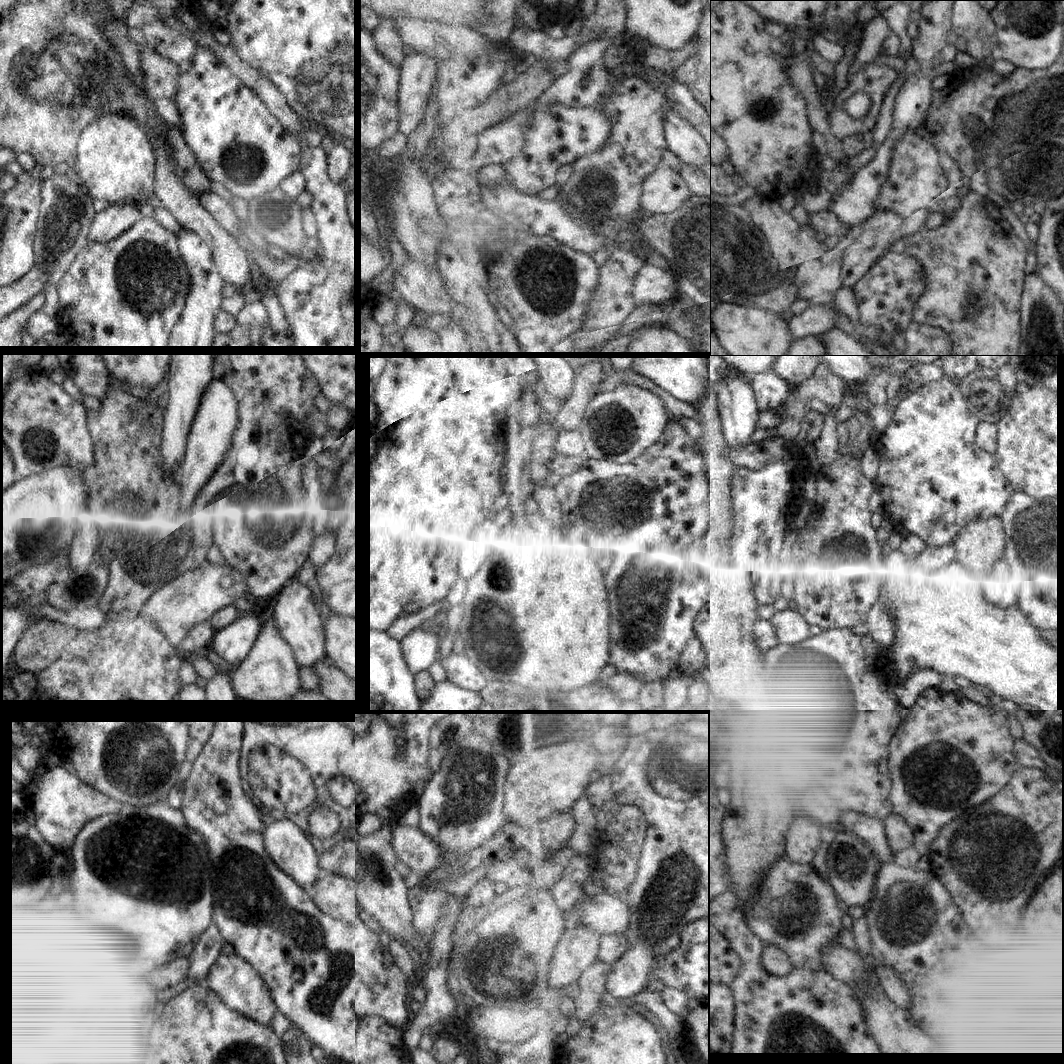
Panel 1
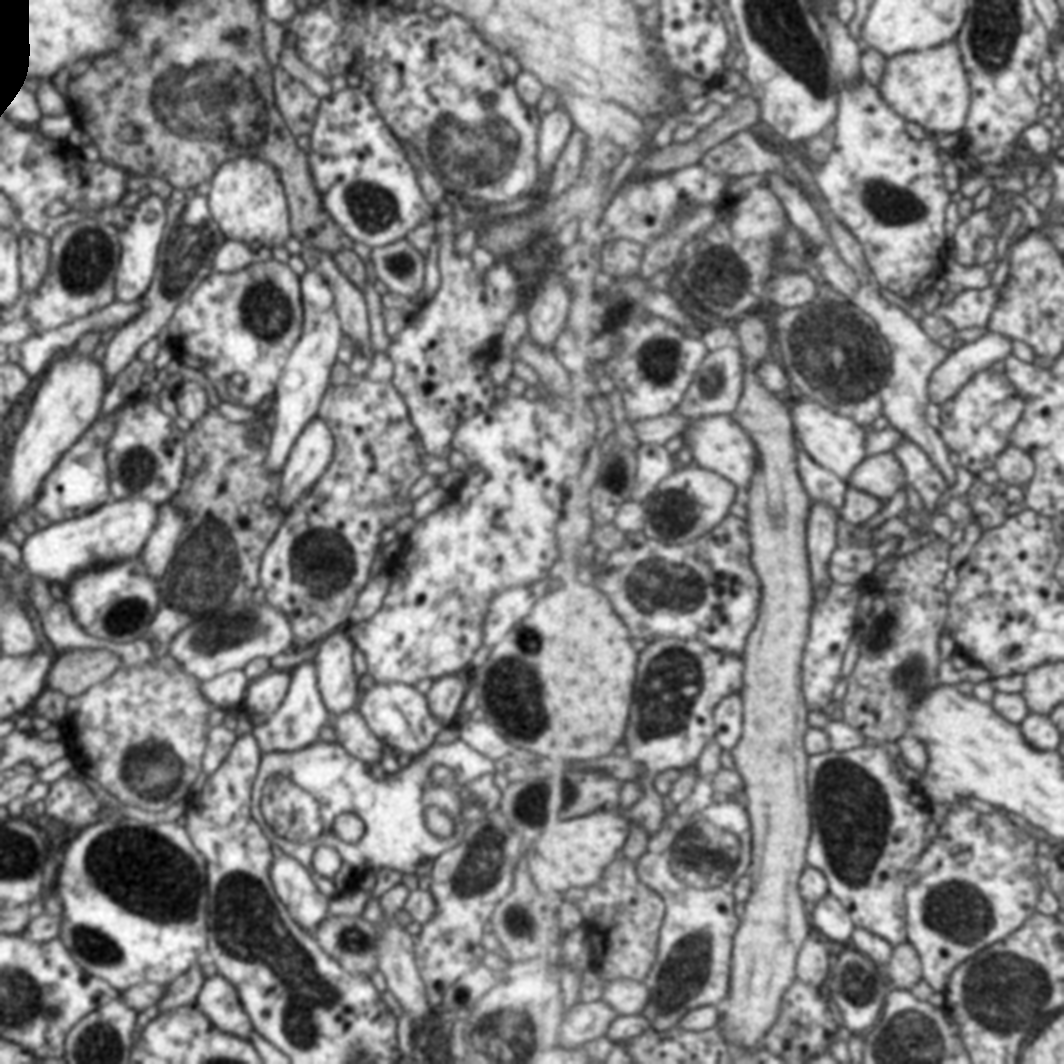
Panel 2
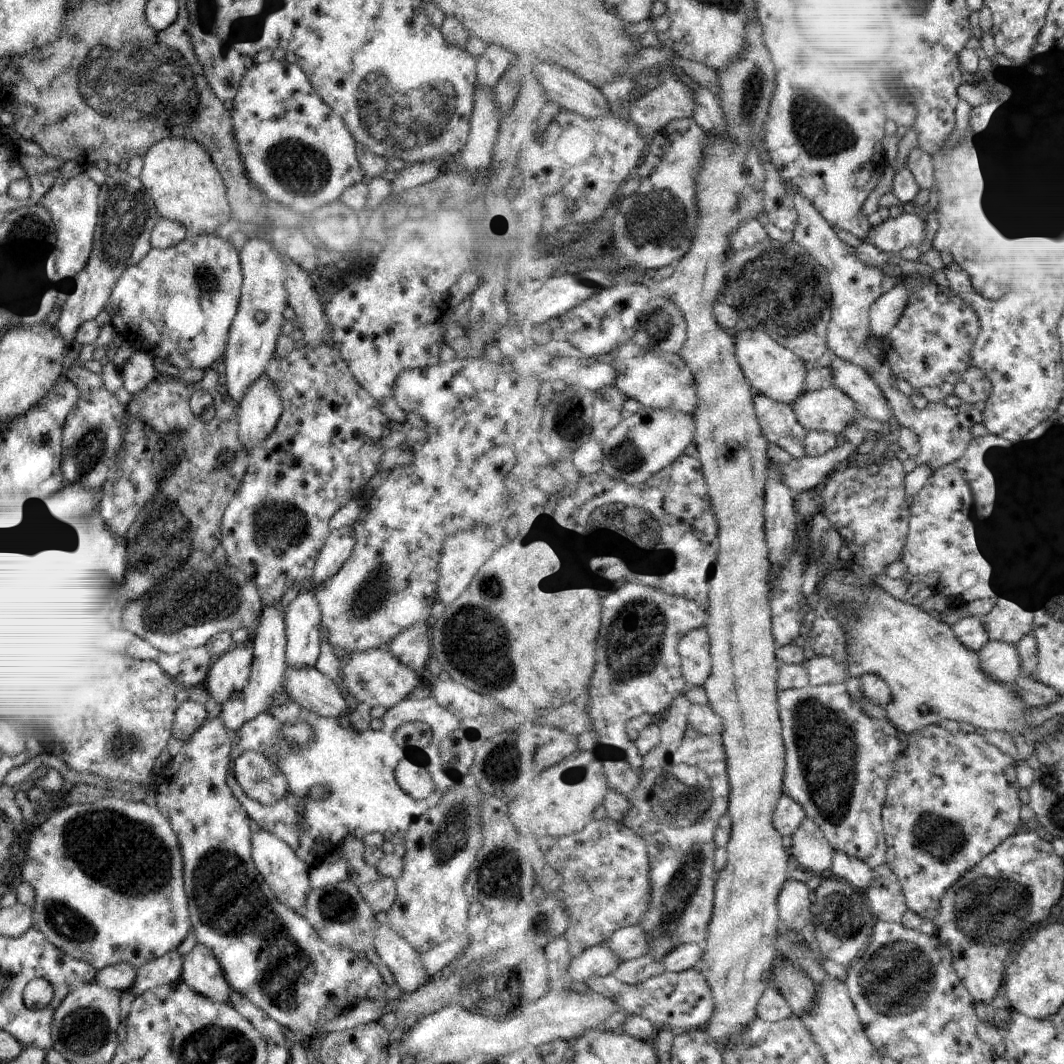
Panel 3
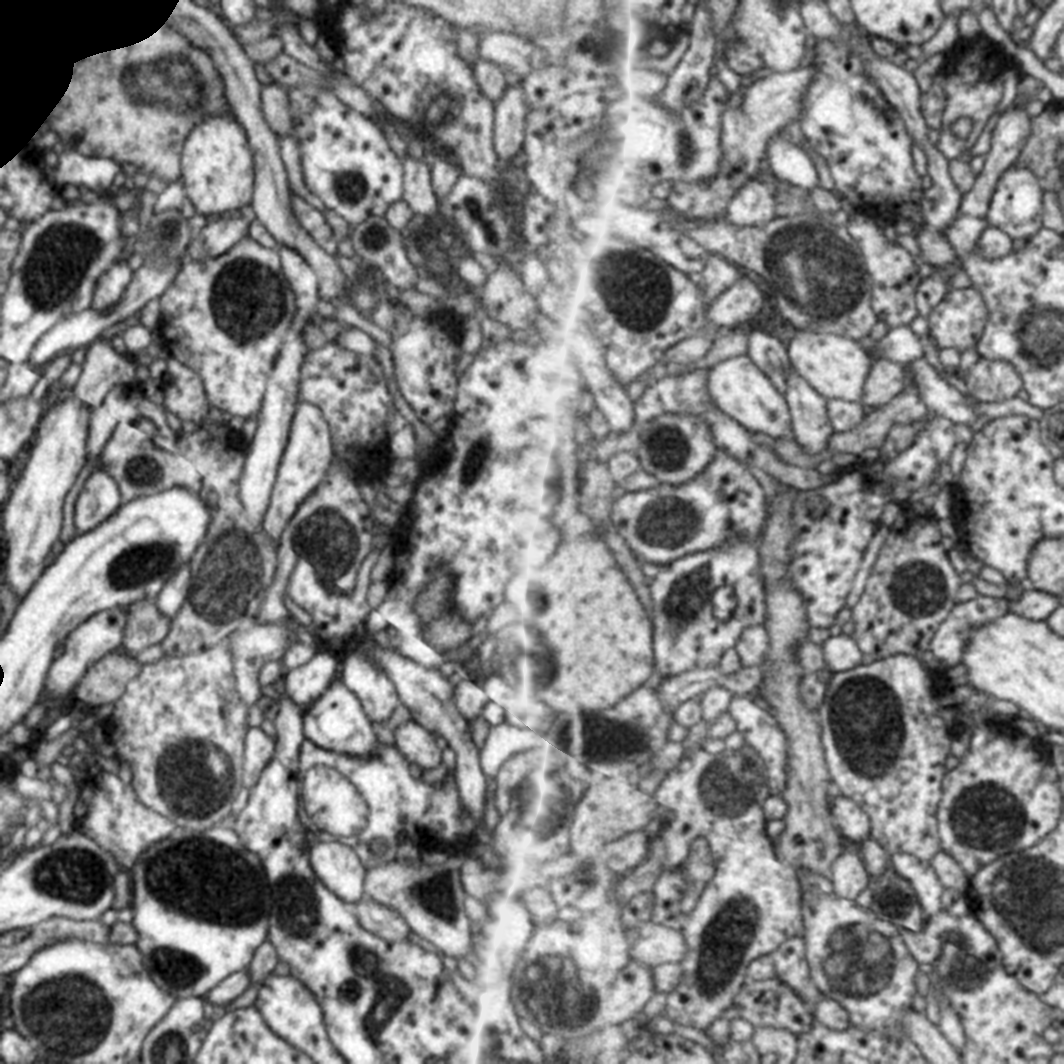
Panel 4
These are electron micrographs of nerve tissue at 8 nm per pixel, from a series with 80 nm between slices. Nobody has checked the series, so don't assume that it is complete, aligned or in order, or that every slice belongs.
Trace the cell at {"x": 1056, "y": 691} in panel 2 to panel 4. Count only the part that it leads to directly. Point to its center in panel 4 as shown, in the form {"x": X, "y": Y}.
{"x": 1054, "y": 567}

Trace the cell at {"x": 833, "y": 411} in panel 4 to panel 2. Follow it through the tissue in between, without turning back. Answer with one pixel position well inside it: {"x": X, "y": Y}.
{"x": 859, "y": 507}

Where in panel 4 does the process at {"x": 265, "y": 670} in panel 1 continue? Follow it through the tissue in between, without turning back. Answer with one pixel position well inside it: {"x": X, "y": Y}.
{"x": 336, "y": 722}

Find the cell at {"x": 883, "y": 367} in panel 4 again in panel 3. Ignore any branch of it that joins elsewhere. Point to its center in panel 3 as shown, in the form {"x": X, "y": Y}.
{"x": 829, "y": 409}

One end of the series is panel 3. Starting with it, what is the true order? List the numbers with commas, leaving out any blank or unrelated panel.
3, 2, 1, 4

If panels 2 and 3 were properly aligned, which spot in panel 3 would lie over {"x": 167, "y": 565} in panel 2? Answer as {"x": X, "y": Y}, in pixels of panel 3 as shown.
{"x": 126, "y": 541}

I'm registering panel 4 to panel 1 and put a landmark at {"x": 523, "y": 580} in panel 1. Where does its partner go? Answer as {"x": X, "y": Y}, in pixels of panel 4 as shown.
{"x": 562, "y": 596}

